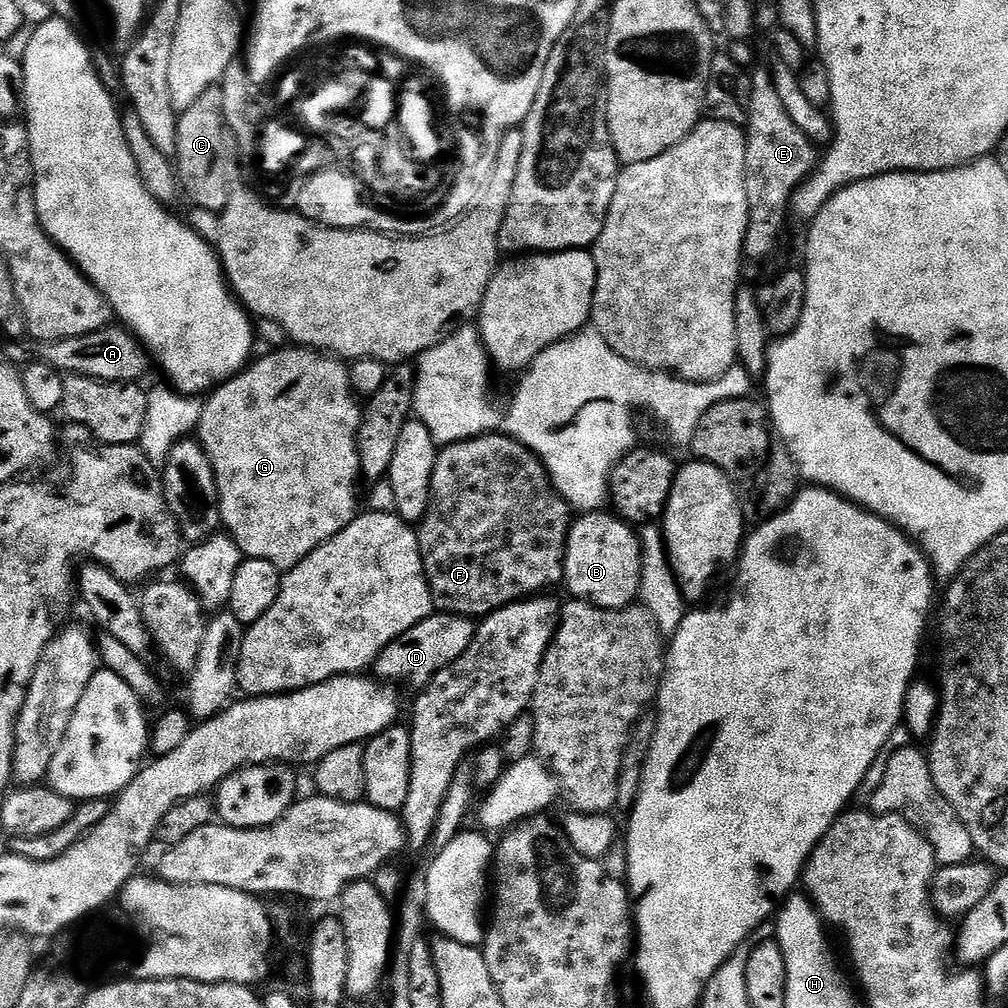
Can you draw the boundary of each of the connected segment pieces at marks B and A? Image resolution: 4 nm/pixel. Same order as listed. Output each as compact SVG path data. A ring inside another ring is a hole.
M608 510L585 512L577 515L568 530L568 545L564 551L563 587L568 587L568 596L593 604L595 608L626 608L631 607L639 597L641 574L643 572L643 548L637 531L627 520Z
M109 326L97 332L82 334L78 338L54 340L45 343L43 348L43 363L54 365L59 372L73 376L85 376L91 380L105 380L111 384L127 384L129 382L143 381L144 371L147 370L148 364L150 365L150 356L144 345L123 326Z

